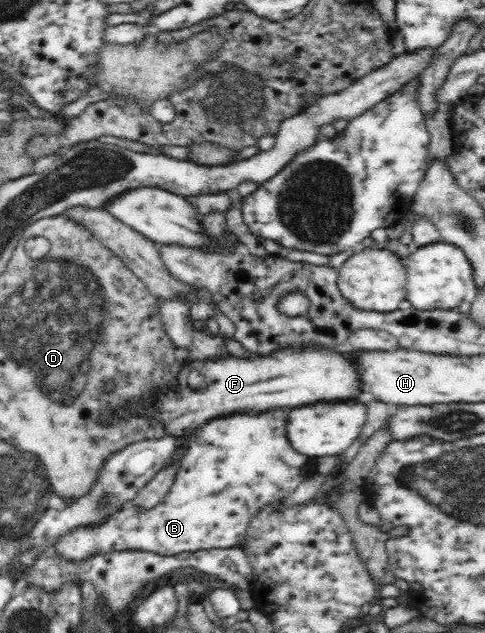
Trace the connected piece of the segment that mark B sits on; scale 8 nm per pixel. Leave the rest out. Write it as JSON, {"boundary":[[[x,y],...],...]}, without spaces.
{"boundary":[[[284,409],[264,411],[264,413],[236,413],[230,417],[212,419],[195,433],[198,441],[190,441],[186,449],[179,453],[179,468],[174,483],[166,497],[152,509],[142,511],[139,507],[126,508],[113,513],[106,521],[93,526],[78,526],[72,533],[62,537],[54,546],[55,552],[70,561],[82,561],[90,555],[137,549],[158,553],[166,557],[177,556],[184,551],[207,549],[228,549],[237,547],[247,538],[250,518],[266,504],[278,502],[287,497],[304,480],[314,476],[317,458],[298,453],[286,437],[286,417]]]}

